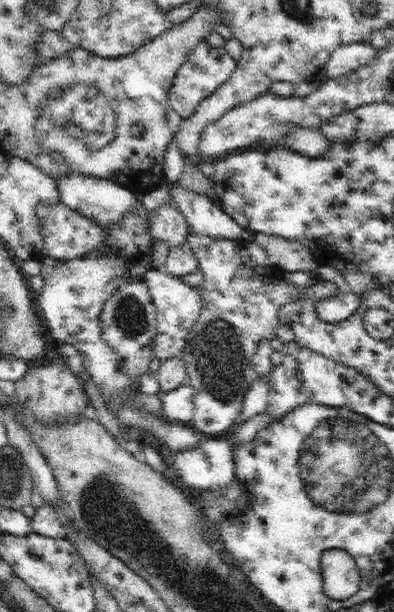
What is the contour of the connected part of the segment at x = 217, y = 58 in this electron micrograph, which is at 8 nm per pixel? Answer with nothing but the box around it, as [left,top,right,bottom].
[168,39,237,119]

